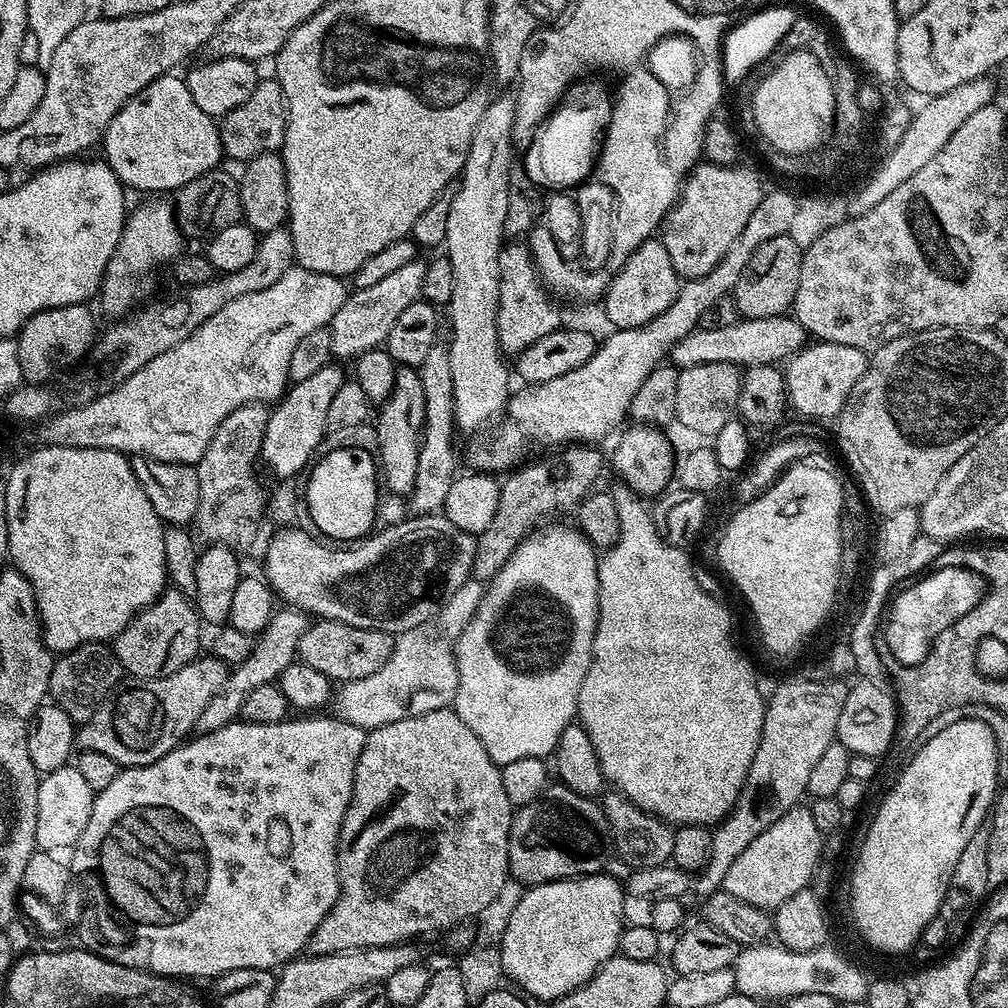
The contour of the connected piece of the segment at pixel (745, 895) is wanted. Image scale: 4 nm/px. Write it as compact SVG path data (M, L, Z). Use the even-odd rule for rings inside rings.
M808 806L791 808L778 822L774 822L742 854L734 861L734 866L724 879L723 891L730 893L750 906L765 910L775 910L786 902L786 898L794 898L794 894L805 891L816 875L816 867L820 865L820 849L822 834L818 826L814 826L812 809Z

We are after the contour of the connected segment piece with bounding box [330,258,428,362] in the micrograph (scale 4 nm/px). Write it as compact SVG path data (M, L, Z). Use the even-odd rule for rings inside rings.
M417 258L406 262L406 266L401 266L376 285L356 288L353 296L352 293L345 295L342 306L338 314L334 314L330 325L330 346L333 357L340 362L345 362L344 360L352 362L371 348L381 347L387 341L394 322L398 322L402 310L406 310L406 306L421 299L420 291L427 269L428 260Z

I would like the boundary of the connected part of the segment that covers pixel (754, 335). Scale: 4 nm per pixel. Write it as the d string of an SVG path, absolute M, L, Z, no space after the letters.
M788 314L774 318L754 318L753 320L740 318L735 324L711 327L701 326L696 331L686 334L682 342L674 345L670 353L670 360L677 369L702 366L706 362L726 362L737 366L779 365L795 356L806 344L804 327Z

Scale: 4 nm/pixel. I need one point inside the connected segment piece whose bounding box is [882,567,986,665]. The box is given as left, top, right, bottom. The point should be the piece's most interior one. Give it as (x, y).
(917, 616)

